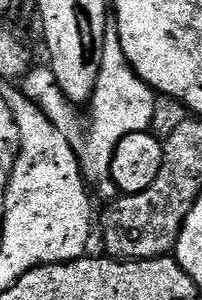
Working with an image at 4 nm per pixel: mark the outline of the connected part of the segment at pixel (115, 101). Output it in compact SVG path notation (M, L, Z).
M110 25L104 34L104 44L102 45L102 65L98 73L98 83L94 85L92 98L86 104L88 119L83 119L79 115L77 104L69 101L62 93L58 81L54 77L51 66L33 65L28 68L24 78L19 80L19 90L24 92L24 96L70 141L77 159L80 161L80 173L84 177L84 182L93 192L96 191L102 198L112 201L117 198L116 182L112 179L112 162L117 145L130 133L148 131L152 126L154 115L154 101L157 92L149 87L142 77L126 61L126 53L122 53L122 45L118 41L118 29L115 25Z

